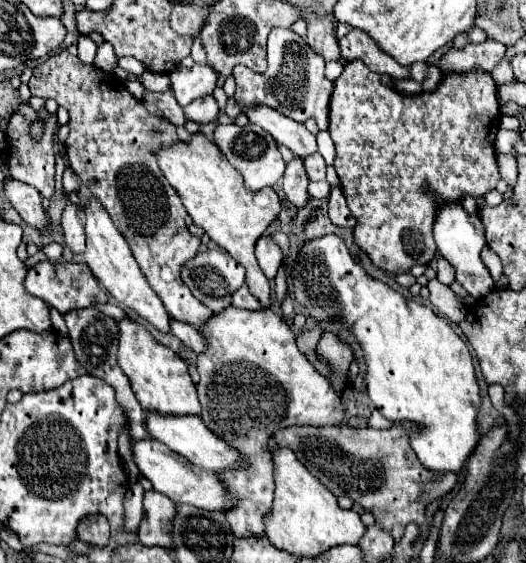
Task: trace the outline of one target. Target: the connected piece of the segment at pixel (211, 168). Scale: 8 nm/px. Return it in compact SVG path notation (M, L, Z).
M200 131L192 133L190 143L176 141L156 151L156 161L162 175L178 191L194 225L208 233L208 237L218 247L228 251L246 269L246 285L250 293L254 293L254 297L262 305L270 307L270 283L256 263L254 243L280 213L280 201L276 191L272 187L264 187L260 191L246 191L242 175Z

